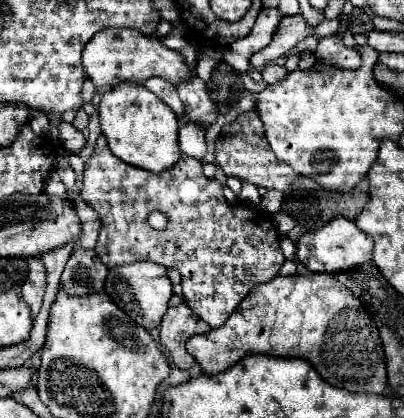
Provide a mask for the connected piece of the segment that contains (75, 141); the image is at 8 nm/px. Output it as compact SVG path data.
M66 122L60 124L60 140L64 148L68 148L70 152L82 152L86 148L86 138L82 136L82 132L74 130L72 124L66 124Z

